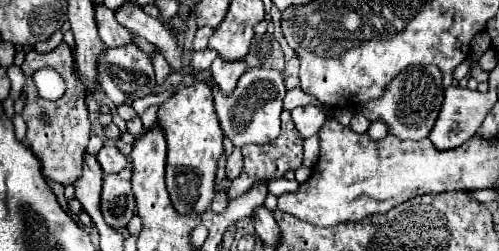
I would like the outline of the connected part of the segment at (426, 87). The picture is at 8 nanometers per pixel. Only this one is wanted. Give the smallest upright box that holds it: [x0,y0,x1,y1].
[359,66,443,140]

